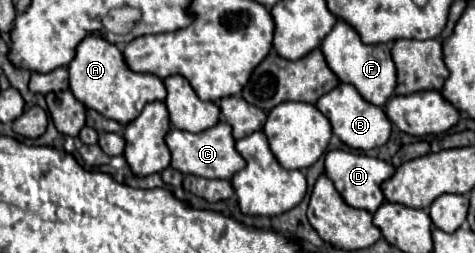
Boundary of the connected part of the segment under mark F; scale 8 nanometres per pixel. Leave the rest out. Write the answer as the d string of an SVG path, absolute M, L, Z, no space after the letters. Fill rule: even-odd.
M338 20L336 26L332 28L332 32L322 42L320 50L324 52L330 70L340 78L340 82L356 86L356 90L360 92L360 96L366 102L370 102L374 106L384 106L394 96L394 90L396 90L396 66L394 66L388 44L368 46L368 44L364 44L360 40L358 32L350 24L346 24L344 20Z

